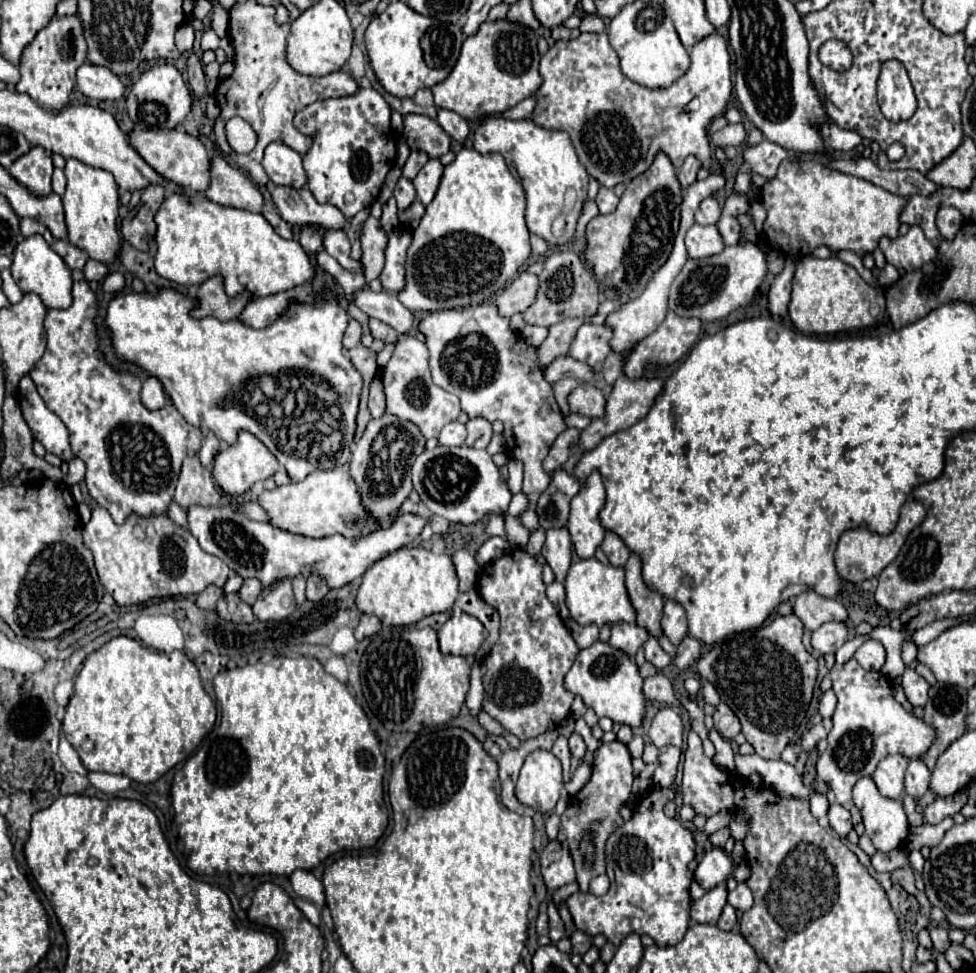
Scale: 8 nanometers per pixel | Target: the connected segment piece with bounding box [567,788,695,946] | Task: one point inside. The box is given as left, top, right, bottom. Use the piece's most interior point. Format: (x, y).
(649, 855)

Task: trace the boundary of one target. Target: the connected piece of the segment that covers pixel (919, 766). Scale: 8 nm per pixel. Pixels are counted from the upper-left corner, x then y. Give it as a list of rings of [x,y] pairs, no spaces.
[[[911,760],[907,774],[905,774],[905,792],[911,794],[915,798],[915,802],[919,802],[923,798],[923,794],[927,792],[929,778],[931,778],[931,772],[923,764],[923,760]]]

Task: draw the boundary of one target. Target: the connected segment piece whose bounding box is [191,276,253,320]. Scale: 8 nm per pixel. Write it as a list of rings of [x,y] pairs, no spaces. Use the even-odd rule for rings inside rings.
[[[213,276],[199,286],[197,300],[199,306],[191,312],[195,318],[213,316],[217,320],[233,320],[253,300],[253,296],[249,292],[243,292],[239,296],[227,296],[223,288],[223,278]]]

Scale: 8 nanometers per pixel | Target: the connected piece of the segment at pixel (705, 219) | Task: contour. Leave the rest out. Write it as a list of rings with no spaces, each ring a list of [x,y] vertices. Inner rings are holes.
[[[713,196],[705,198],[699,206],[699,210],[695,212],[695,222],[697,224],[715,224],[721,216],[721,208],[717,204],[717,200]]]

